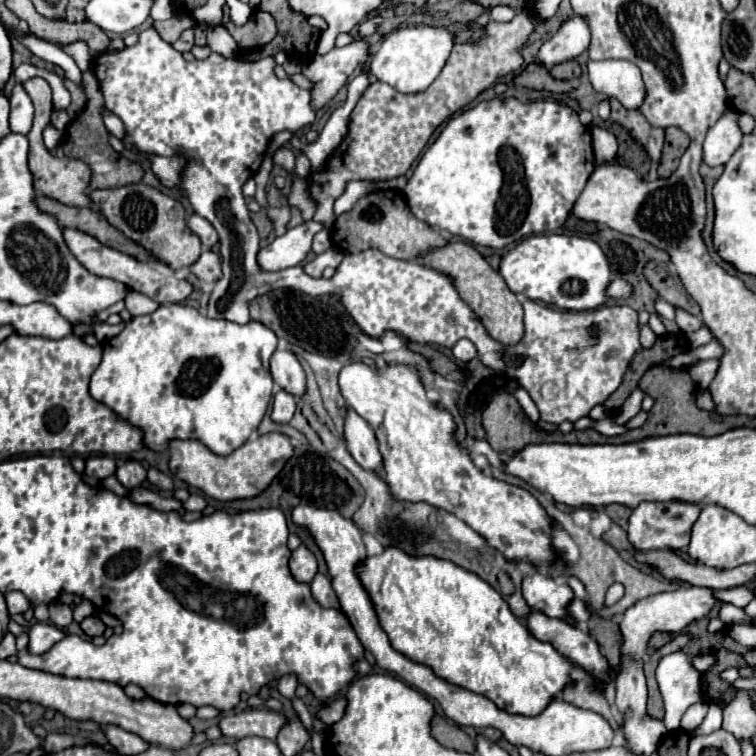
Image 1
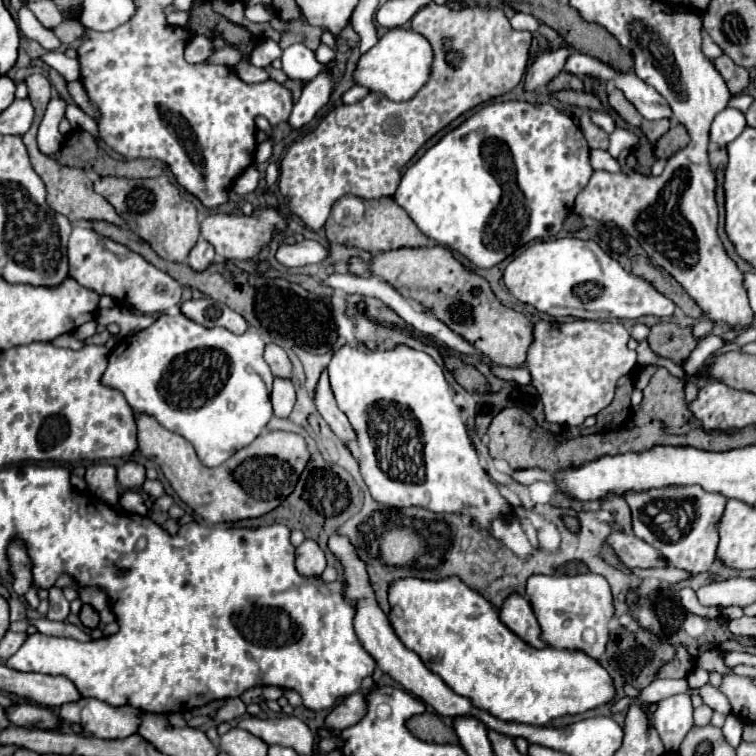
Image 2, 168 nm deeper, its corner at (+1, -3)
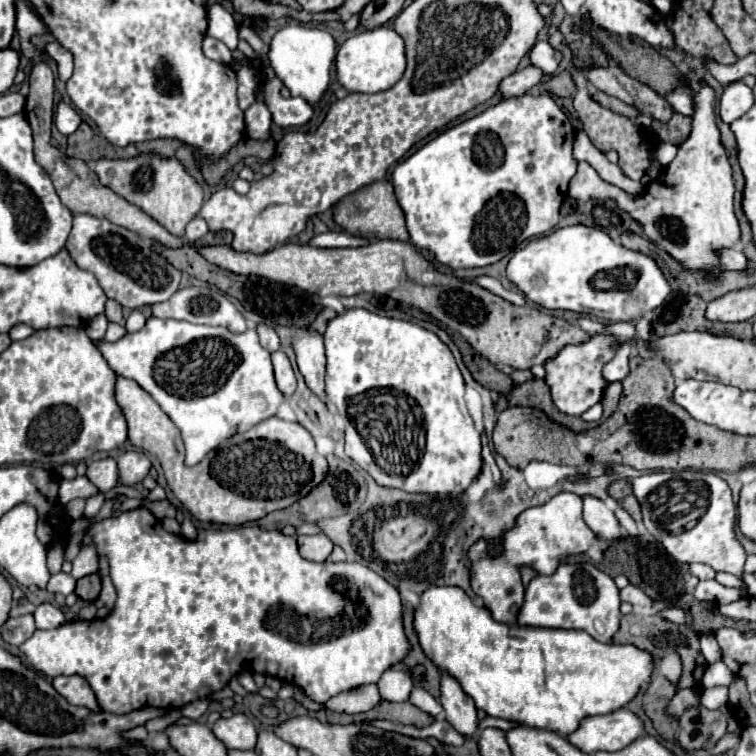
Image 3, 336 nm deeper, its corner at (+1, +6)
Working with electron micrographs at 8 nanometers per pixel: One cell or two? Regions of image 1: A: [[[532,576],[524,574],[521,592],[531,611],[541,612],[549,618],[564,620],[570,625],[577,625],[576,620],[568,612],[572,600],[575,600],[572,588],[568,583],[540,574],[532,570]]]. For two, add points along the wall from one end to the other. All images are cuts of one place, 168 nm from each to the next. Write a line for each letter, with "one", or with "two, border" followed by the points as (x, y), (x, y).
A: one

